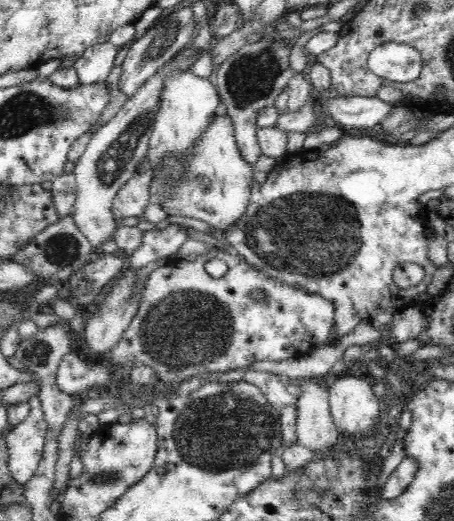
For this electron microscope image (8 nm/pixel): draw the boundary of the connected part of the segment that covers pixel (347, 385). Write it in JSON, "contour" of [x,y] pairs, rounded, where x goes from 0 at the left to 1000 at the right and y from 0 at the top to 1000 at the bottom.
{"contour":[[[747,720],[722,747],[729,797],[749,829],[782,835],[778,827],[815,823],[839,777],[819,739],[800,724]]]}

